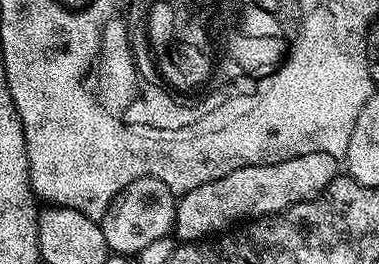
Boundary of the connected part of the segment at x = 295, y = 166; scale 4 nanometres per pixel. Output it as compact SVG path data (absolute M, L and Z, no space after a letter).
M325 152L302 154L286 162L242 166L242 170L214 178L214 182L206 182L206 186L198 186L198 190L185 192L177 199L174 236L180 242L207 240L247 221L275 216L298 202L306 202L322 194L322 190L336 180L336 168L337 160Z

